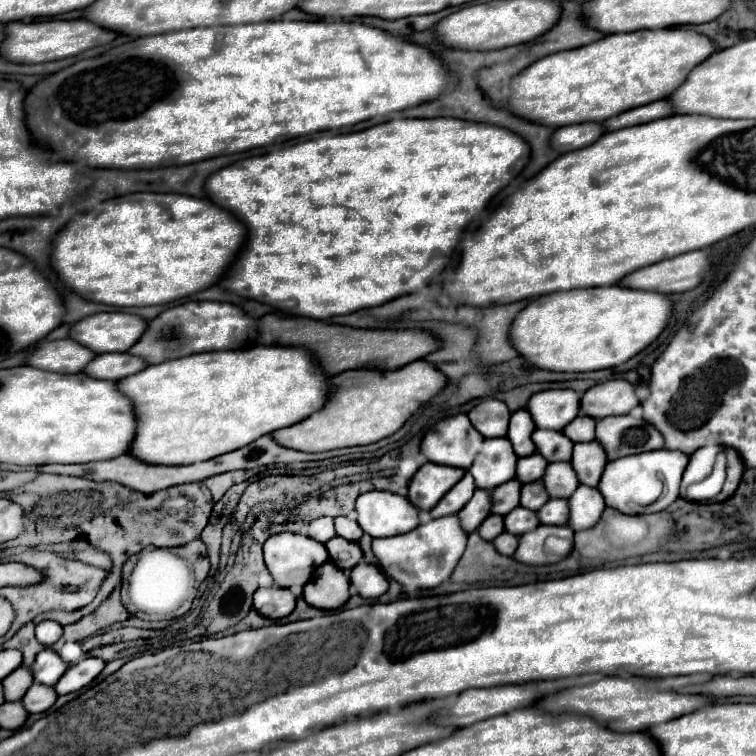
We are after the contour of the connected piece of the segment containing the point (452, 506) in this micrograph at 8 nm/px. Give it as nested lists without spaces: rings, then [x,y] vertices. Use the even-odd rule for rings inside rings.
[[[466,473],[466,477],[462,481],[458,481],[442,499],[440,503],[436,503],[436,507],[430,511],[432,519],[444,517],[448,513],[458,513],[474,495],[476,485],[474,485],[474,477],[470,473]]]

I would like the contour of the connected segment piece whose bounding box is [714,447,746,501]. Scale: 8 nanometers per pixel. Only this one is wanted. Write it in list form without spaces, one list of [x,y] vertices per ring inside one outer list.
[[[732,447],[726,449],[726,455],[728,455],[728,477],[726,477],[726,483],[724,483],[724,489],[716,495],[714,501],[726,501],[728,497],[732,497],[732,493],[738,489],[740,481],[742,481],[742,473],[746,469],[740,453]]]

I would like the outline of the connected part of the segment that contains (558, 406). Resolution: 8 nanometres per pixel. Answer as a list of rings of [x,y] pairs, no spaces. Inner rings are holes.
[[[548,389],[530,397],[528,411],[538,429],[562,431],[580,411],[580,397],[572,389]]]

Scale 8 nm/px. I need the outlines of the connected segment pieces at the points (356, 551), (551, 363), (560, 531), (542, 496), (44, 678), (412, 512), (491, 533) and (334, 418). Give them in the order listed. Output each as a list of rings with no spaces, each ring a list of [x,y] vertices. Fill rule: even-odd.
[[[332,537],[328,543],[326,543],[326,549],[328,549],[328,555],[330,555],[330,561],[334,561],[340,569],[344,571],[350,571],[354,565],[358,565],[358,561],[362,559],[362,549],[356,541],[348,541],[344,537]]]
[[[622,285],[556,291],[534,299],[530,305],[522,309],[520,317],[516,317],[516,321],[512,323],[512,341],[516,341],[516,349],[520,349],[520,355],[540,369],[550,371],[610,369],[626,363],[628,359],[644,351],[650,343],[654,343],[658,335],[666,329],[672,317],[672,307],[674,307],[672,301],[664,293],[626,289]]]
[[[538,525],[534,531],[528,531],[520,537],[520,545],[514,553],[514,557],[520,563],[528,565],[544,565],[552,559],[548,551],[544,551],[544,539],[550,535],[558,535],[562,539],[572,539],[574,531],[566,527],[556,527],[556,525]]]
[[[532,481],[522,485],[522,495],[520,495],[520,505],[524,505],[526,509],[538,511],[546,501],[548,501],[548,493],[544,489],[544,481]]]
[[[46,647],[34,661],[34,679],[44,685],[56,685],[66,669],[68,665],[62,657],[52,647]]]
[[[368,491],[356,499],[358,523],[364,533],[372,537],[392,537],[396,533],[408,533],[420,525],[420,511],[406,499],[390,491]]]
[[[488,515],[488,517],[484,519],[484,523],[478,527],[480,537],[484,537],[484,539],[488,539],[488,541],[496,539],[502,531],[504,531],[504,517],[502,517],[502,515]]]
[[[420,359],[412,361],[394,371],[344,371],[330,379],[332,395],[320,413],[288,427],[272,433],[280,445],[288,445],[290,449],[300,449],[308,453],[330,451],[340,447],[354,445],[370,445],[380,439],[394,435],[422,405],[436,397],[446,387],[446,375],[440,373],[432,363]]]

